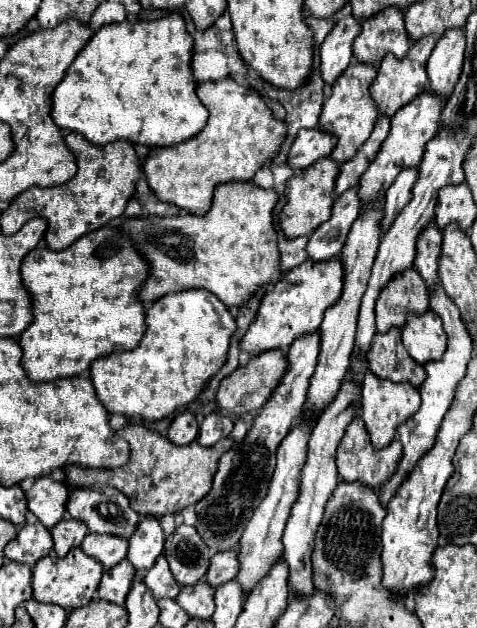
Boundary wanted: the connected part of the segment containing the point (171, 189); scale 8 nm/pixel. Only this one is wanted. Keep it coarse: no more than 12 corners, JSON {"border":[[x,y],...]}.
{"border":[[233,77],[199,83],[203,131],[151,149],[161,201],[203,215],[249,181],[287,125]]}

